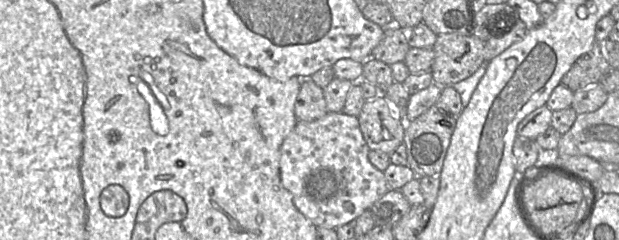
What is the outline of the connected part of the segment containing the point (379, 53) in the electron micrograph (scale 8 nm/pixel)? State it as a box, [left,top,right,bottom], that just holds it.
[370,25,409,65]

